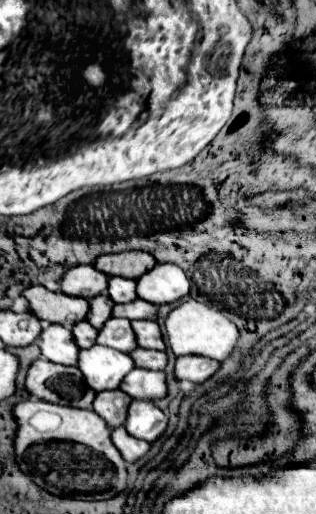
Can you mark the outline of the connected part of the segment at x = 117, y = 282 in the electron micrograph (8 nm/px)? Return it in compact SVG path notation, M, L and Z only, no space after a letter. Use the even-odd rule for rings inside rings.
M108 278L108 296L112 302L136 300L136 286L128 278Z

